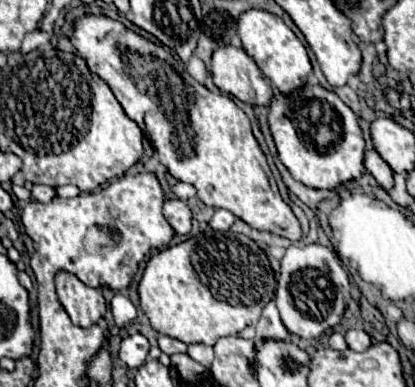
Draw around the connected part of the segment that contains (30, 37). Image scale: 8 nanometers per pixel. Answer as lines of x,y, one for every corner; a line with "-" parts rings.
35,29
35,31
31,31
31,33
25,35
23,45
21,45
21,51
23,51
23,53
29,53
29,51
33,51
33,49
45,45
45,43
49,43
51,37
53,37
53,33
45,33
45,31
41,31
41,29

